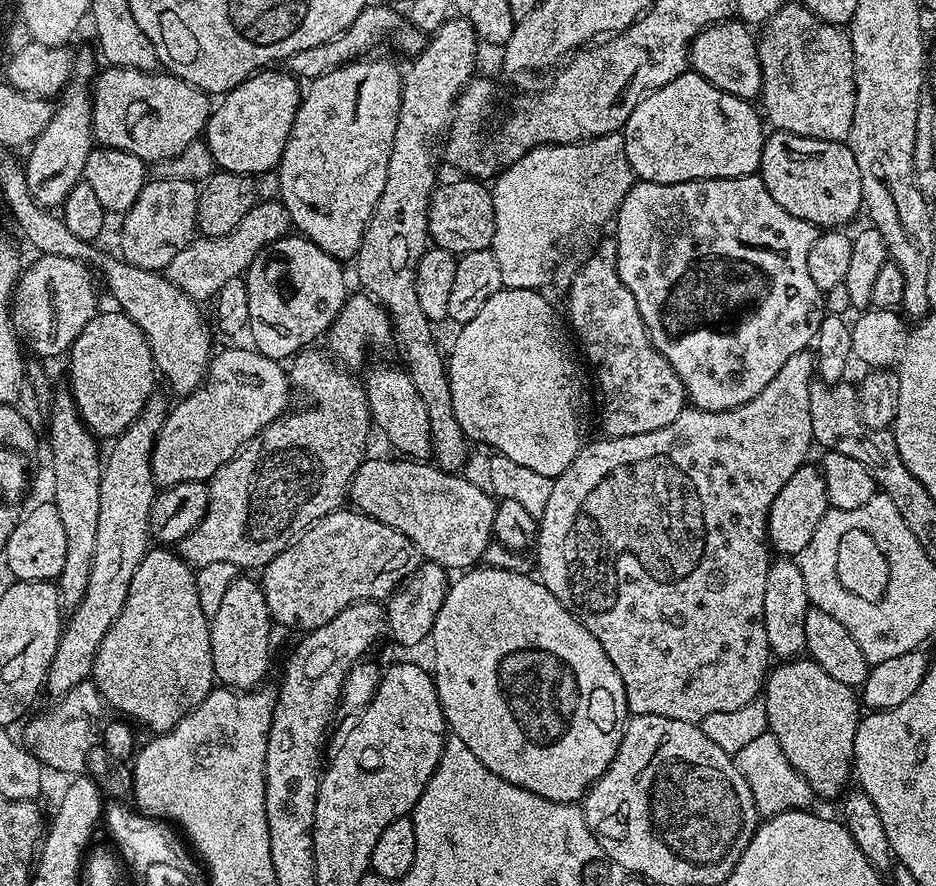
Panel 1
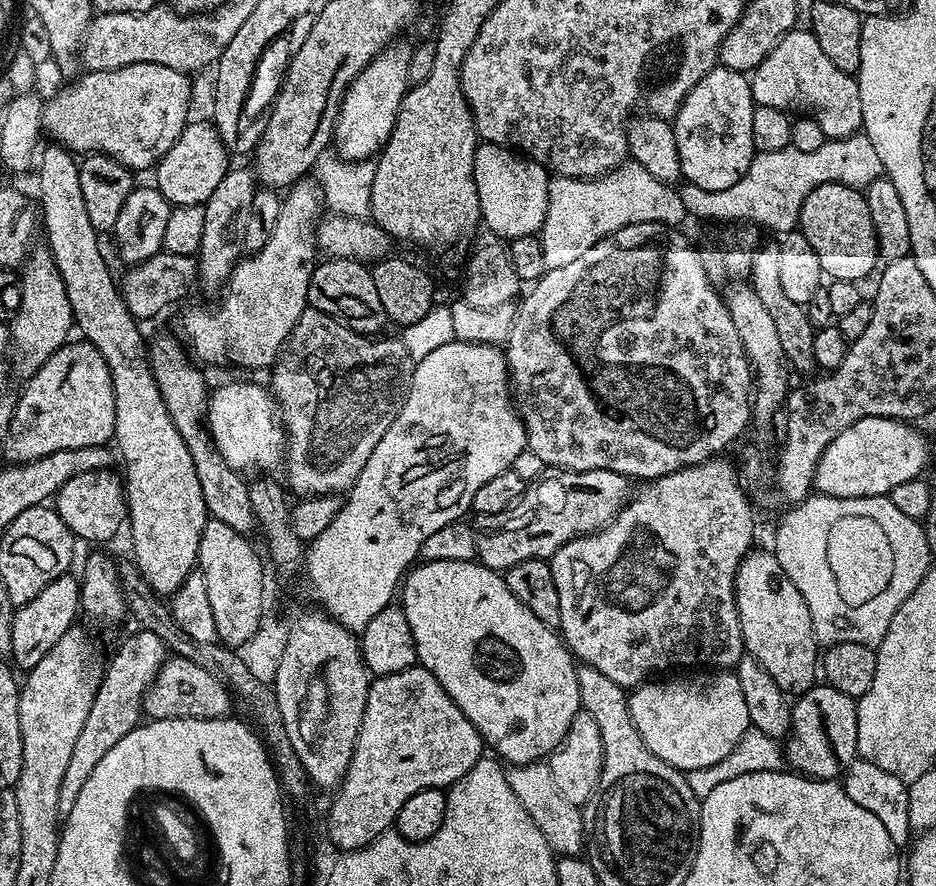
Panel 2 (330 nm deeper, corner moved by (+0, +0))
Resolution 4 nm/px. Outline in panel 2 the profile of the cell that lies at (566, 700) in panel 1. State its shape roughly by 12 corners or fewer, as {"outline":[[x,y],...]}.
{"outline":[[476,560],[417,563],[419,667],[509,765],[551,756],[578,664]]}

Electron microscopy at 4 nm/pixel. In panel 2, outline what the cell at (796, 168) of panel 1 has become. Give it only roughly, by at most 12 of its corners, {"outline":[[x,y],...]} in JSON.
{"outline":[[824,184],[802,203],[798,231],[825,277],[877,271],[861,189]]}

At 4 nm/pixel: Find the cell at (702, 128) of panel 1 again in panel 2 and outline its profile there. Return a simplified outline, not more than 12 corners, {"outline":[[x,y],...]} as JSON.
{"outline":[[712,68],[671,126],[681,175],[722,191],[746,174],[754,110],[743,72]]}

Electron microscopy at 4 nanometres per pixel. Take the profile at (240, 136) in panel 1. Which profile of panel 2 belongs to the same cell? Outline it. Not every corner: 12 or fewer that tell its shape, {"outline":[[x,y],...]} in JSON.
{"outline":[[207,119],[184,125],[154,169],[175,206],[205,204],[229,145]]}

